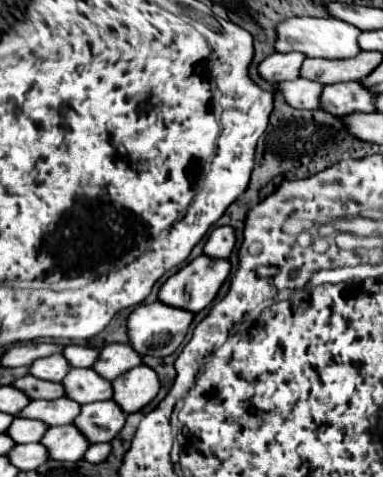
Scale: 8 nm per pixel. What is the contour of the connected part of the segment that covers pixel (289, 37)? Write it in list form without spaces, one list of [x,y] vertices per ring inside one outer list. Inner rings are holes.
[[[287,18],[275,28],[277,40],[275,40],[275,52],[301,52],[307,58],[351,58],[359,54],[357,36],[361,34],[355,28],[349,28],[341,20],[335,18]]]

